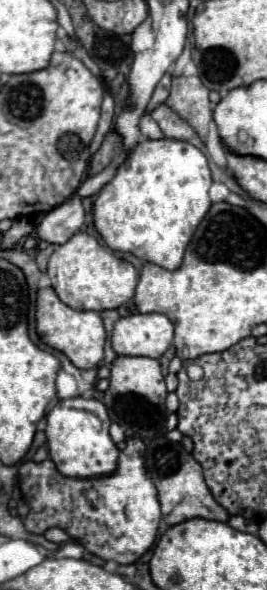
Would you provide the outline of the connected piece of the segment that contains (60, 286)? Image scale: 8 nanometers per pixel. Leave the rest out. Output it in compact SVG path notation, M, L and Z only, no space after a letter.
M85 231L75 233L67 243L55 247L53 255L49 257L47 275L59 299L71 309L79 311L117 309L133 299L137 287L137 269L129 261L99 245L99 241Z

